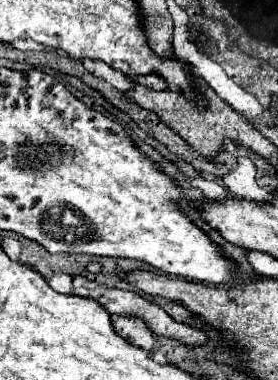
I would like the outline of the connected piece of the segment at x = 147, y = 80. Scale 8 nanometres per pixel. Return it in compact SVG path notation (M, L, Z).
M145 74L145 76L137 76L135 78L139 84L145 84L147 88L153 88L153 90L165 90L167 88L167 82L159 76L159 74Z

